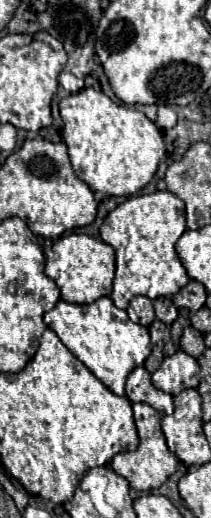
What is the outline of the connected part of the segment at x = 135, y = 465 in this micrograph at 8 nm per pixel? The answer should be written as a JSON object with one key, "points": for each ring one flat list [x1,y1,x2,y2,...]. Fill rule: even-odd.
{"points":[[136,403,134,405,134,421,138,427,138,435,140,435,140,445,136,451,130,453,118,453,112,459,112,469,126,477,130,487,136,491,152,491,158,489,174,471,178,465,176,455,172,455,172,451,168,451,164,433,160,429,160,413,156,409,152,409,148,403]]}

